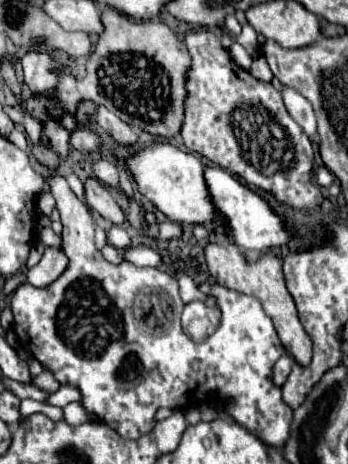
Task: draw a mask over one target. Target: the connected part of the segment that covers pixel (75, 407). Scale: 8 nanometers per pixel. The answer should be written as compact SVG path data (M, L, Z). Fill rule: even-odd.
M69 403L63 407L63 413L65 413L65 421L71 423L71 425L79 425L79 423L87 423L87 421L93 421L93 417L89 417L85 411L83 411L83 405L81 403Z

